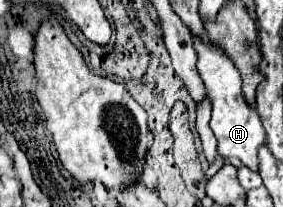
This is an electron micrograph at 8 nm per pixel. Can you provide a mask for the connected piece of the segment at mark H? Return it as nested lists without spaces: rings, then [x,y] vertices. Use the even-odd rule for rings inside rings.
[[[194,37],[194,47],[198,51],[198,73],[206,85],[208,97],[212,99],[210,129],[214,131],[218,139],[218,153],[224,159],[238,157],[250,171],[258,171],[258,163],[260,163],[258,149],[266,141],[266,133],[264,133],[258,113],[252,107],[248,107],[242,97],[242,91],[240,91],[242,79],[240,79],[238,69],[232,65],[228,55],[220,47],[210,49],[204,43],[200,43],[198,37]]]

